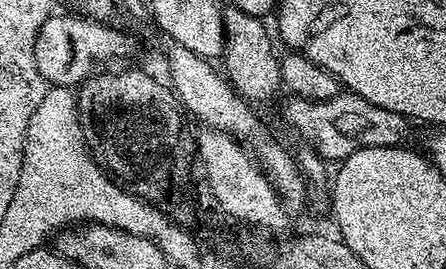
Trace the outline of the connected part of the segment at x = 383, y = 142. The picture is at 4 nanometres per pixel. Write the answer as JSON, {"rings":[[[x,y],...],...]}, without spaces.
{"rings":[[[340,90],[328,100],[305,100],[292,95],[291,101],[283,108],[283,116],[291,123],[291,128],[303,139],[306,147],[328,162],[348,160],[357,150],[366,148],[398,148],[407,136],[407,117],[393,110],[381,110],[373,102],[365,102],[355,92]]]}

